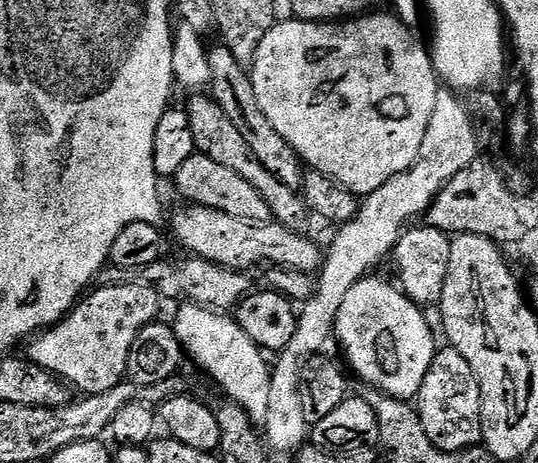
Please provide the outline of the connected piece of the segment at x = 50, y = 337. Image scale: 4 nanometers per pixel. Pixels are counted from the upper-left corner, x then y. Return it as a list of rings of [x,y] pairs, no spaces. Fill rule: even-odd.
[[[137,282],[125,286],[104,284],[101,287],[101,290],[93,289],[78,302],[62,321],[27,343],[27,361],[56,375],[77,391],[80,389],[79,393],[84,396],[110,392],[110,388],[125,381],[134,340],[142,328],[157,321],[159,314],[156,313],[162,305],[162,299],[155,290]]]

